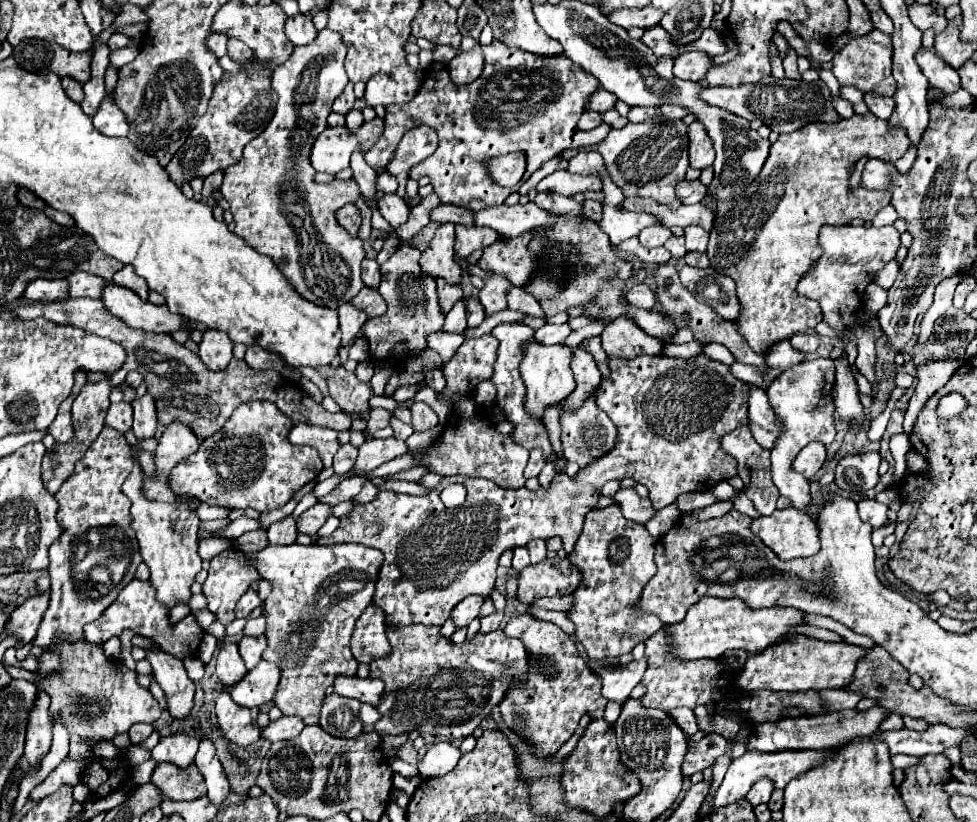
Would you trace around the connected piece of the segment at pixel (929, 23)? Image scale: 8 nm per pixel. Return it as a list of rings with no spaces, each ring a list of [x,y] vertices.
[[[917,2],[909,8],[909,18],[921,32],[933,30],[935,34],[939,34],[947,28],[947,18],[945,16],[939,16],[939,14],[935,14],[935,10],[931,6],[921,6]]]

